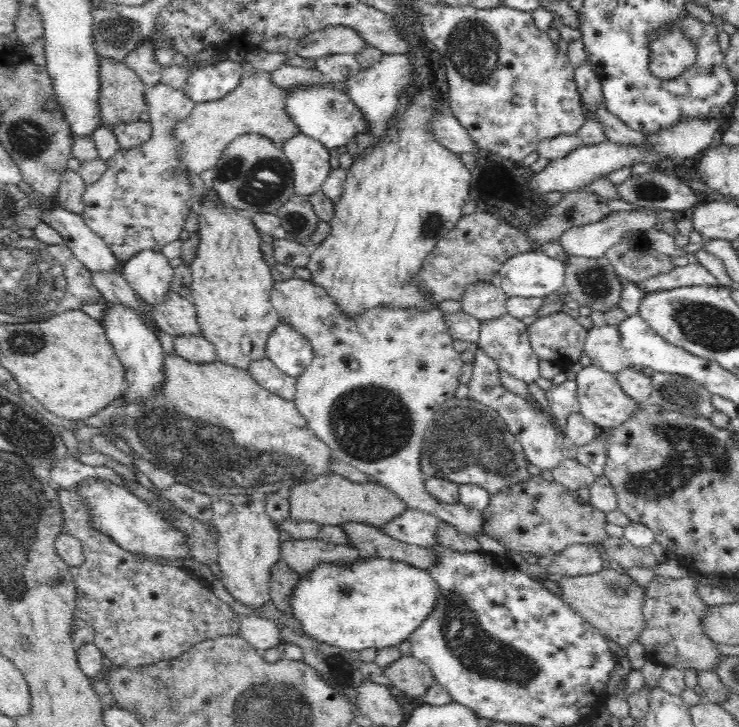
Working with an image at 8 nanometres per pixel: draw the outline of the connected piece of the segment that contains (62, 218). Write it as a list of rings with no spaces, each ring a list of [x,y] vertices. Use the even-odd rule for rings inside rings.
[[[52,208],[46,210],[40,220],[62,236],[62,244],[68,246],[90,272],[112,272],[112,268],[118,264],[112,248],[84,224],[82,216],[64,208]]]

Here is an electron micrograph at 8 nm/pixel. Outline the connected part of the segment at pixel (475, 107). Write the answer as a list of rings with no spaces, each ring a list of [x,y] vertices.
[[[416,4],[416,12],[418,12],[418,20],[422,22],[424,28],[424,36],[430,44],[436,46],[436,50],[442,56],[442,62],[446,66],[446,74],[448,74],[448,100],[446,104],[442,104],[442,110],[446,110],[448,114],[452,114],[472,136],[472,140],[476,140],[476,146],[480,150],[490,150],[494,156],[500,156],[508,162],[514,164],[522,164],[532,152],[538,150],[540,142],[546,138],[554,138],[560,134],[576,134],[588,120],[584,108],[582,108],[582,98],[578,94],[578,86],[576,86],[576,70],[570,64],[570,58],[566,58],[558,46],[552,44],[552,40],[548,38],[546,32],[540,32],[534,24],[534,12],[524,12],[524,10],[516,10],[516,8],[508,8],[508,6],[498,6],[498,8],[476,8],[476,6],[430,6],[430,4]]]

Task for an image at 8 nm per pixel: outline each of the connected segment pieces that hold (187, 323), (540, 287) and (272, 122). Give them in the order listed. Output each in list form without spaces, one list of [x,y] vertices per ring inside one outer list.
[[[166,292],[166,298],[160,304],[152,306],[154,320],[162,330],[166,330],[172,338],[180,334],[196,334],[200,336],[198,312],[190,298],[180,298],[176,292]]]
[[[542,252],[516,254],[500,266],[498,284],[502,286],[502,292],[508,298],[548,298],[566,290],[566,264]]]
[[[256,70],[252,74],[244,74],[242,84],[232,94],[212,104],[196,104],[192,114],[172,128],[172,136],[178,140],[178,164],[184,170],[202,176],[204,172],[216,168],[222,150],[232,140],[248,134],[260,134],[272,142],[286,144],[290,138],[300,134],[300,128],[284,112],[284,100],[286,92],[272,84],[270,72]]]

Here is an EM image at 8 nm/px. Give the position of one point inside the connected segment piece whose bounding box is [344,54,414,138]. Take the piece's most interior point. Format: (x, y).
(375, 90)

